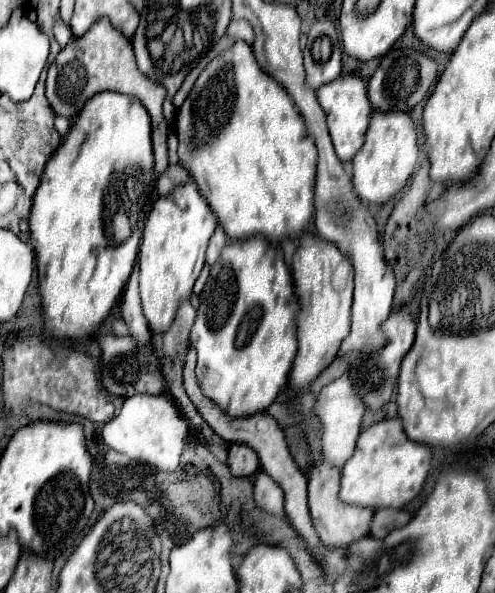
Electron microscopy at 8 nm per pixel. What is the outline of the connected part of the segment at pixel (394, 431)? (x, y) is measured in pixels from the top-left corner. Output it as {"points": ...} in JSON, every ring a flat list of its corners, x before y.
{"points":[[383,419,361,431,357,449,341,471,341,501,371,509,401,509,419,495,429,467,431,451,427,445,411,441,403,431,401,419]]}

